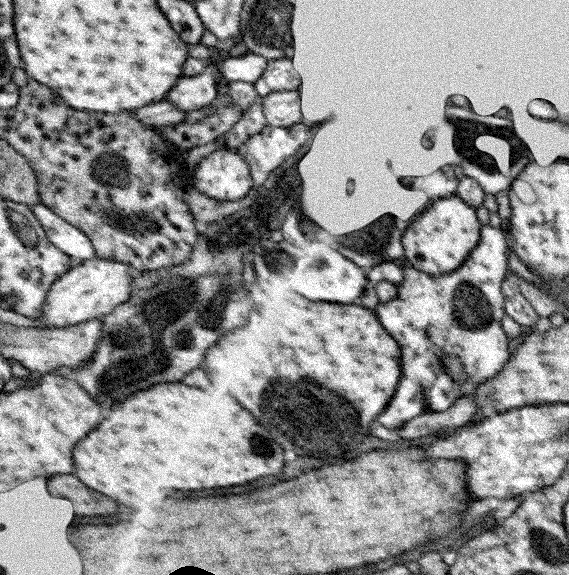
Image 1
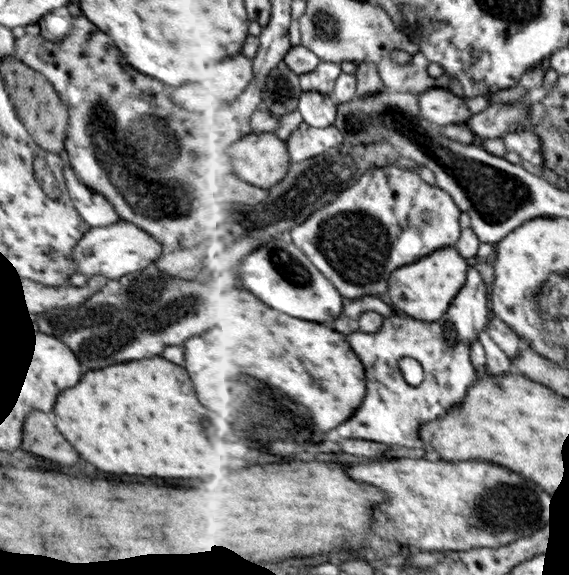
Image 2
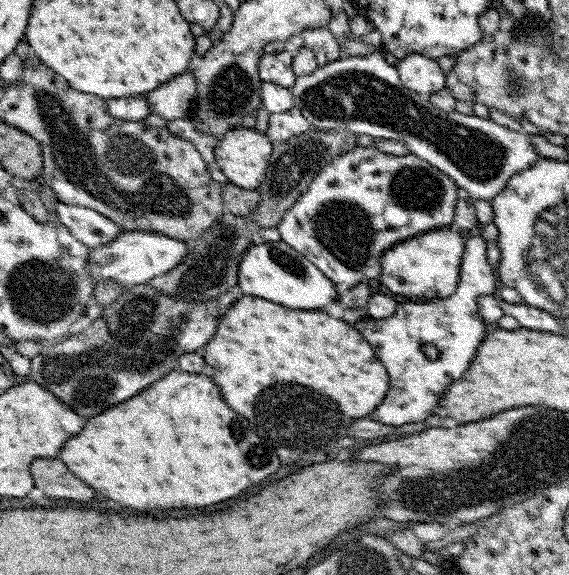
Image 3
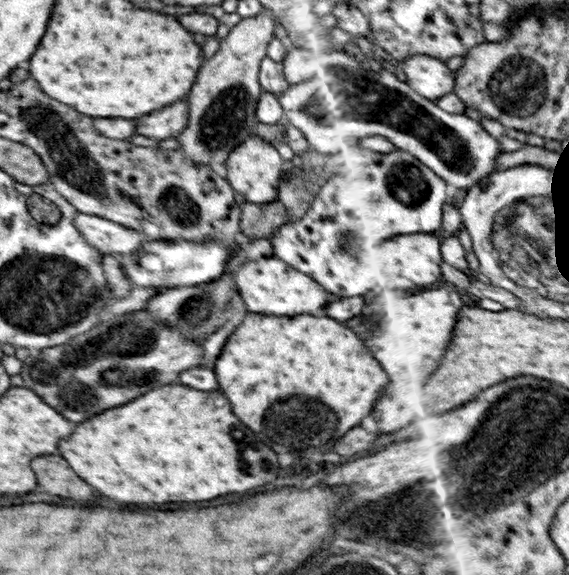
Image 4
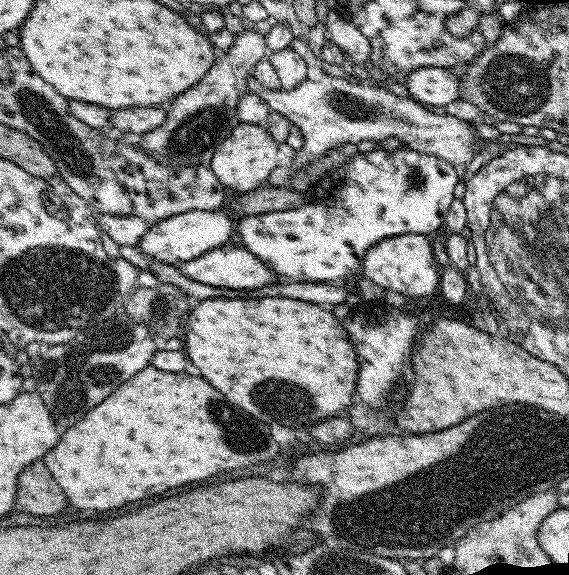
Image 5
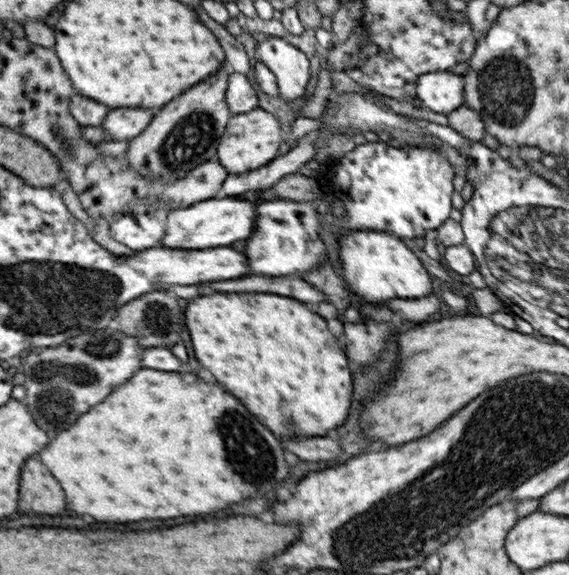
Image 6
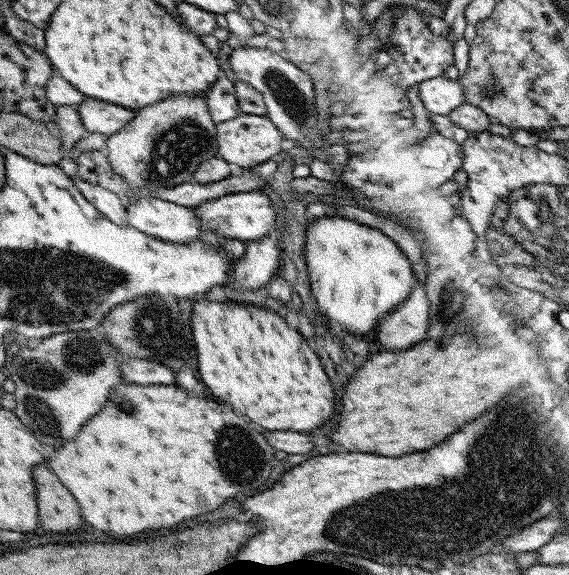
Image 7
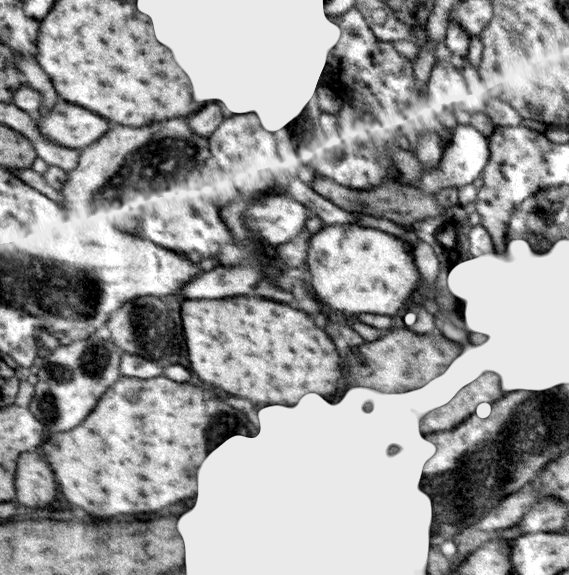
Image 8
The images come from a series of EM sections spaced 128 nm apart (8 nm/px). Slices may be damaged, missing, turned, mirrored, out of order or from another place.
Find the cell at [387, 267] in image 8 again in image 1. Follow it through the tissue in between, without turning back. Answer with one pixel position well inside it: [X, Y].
[443, 239]

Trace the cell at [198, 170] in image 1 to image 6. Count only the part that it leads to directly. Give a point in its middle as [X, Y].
[251, 140]

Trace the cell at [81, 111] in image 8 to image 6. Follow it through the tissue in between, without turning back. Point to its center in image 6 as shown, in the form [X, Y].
[121, 124]

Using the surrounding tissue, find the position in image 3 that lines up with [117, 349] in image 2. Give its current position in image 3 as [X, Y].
[131, 377]

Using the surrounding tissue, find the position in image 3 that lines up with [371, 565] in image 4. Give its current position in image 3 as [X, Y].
[371, 537]

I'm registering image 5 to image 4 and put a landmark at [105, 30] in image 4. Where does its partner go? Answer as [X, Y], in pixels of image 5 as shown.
[96, 11]

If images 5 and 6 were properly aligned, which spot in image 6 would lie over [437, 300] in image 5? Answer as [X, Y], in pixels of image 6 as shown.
[444, 300]

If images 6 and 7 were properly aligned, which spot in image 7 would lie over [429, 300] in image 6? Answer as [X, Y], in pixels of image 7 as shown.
[418, 310]

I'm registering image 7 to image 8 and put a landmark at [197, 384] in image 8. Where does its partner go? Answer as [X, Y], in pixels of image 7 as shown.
[203, 398]

